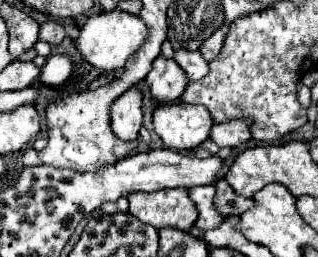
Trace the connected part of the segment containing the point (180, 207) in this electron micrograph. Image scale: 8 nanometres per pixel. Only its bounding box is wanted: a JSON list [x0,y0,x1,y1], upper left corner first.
[127,188,197,232]

